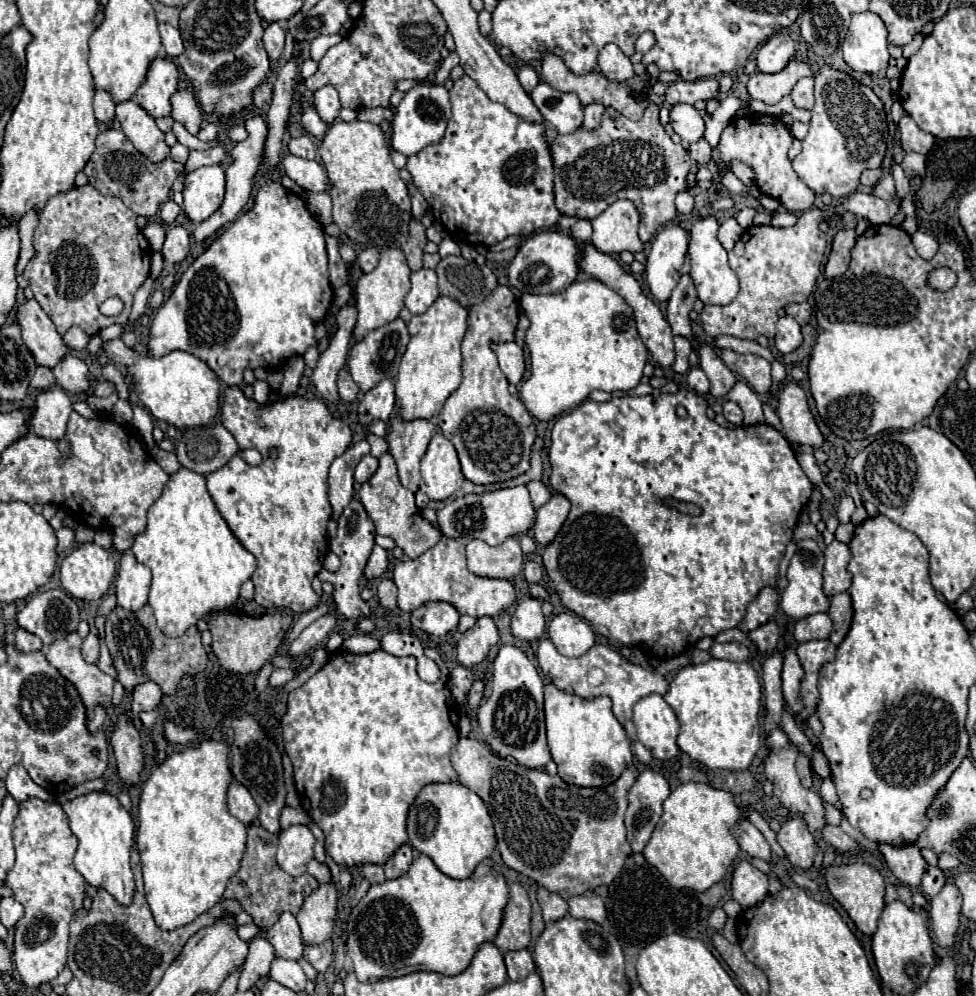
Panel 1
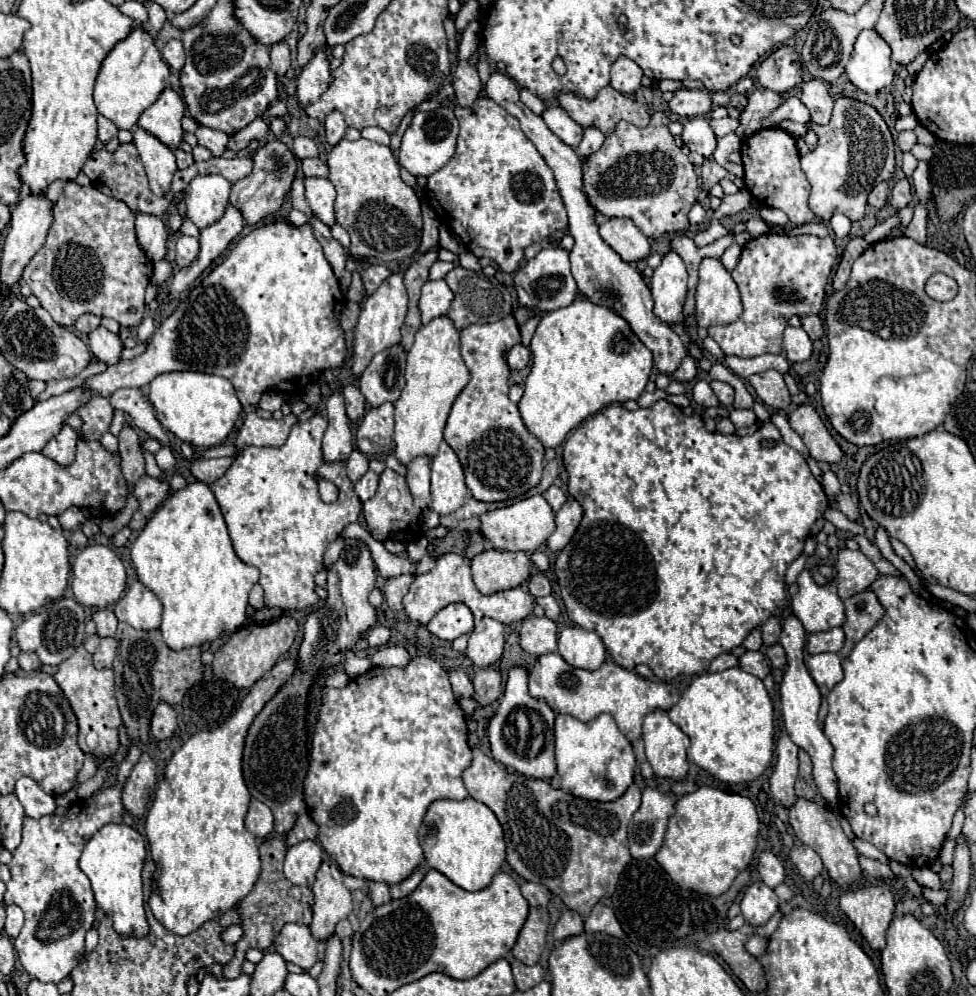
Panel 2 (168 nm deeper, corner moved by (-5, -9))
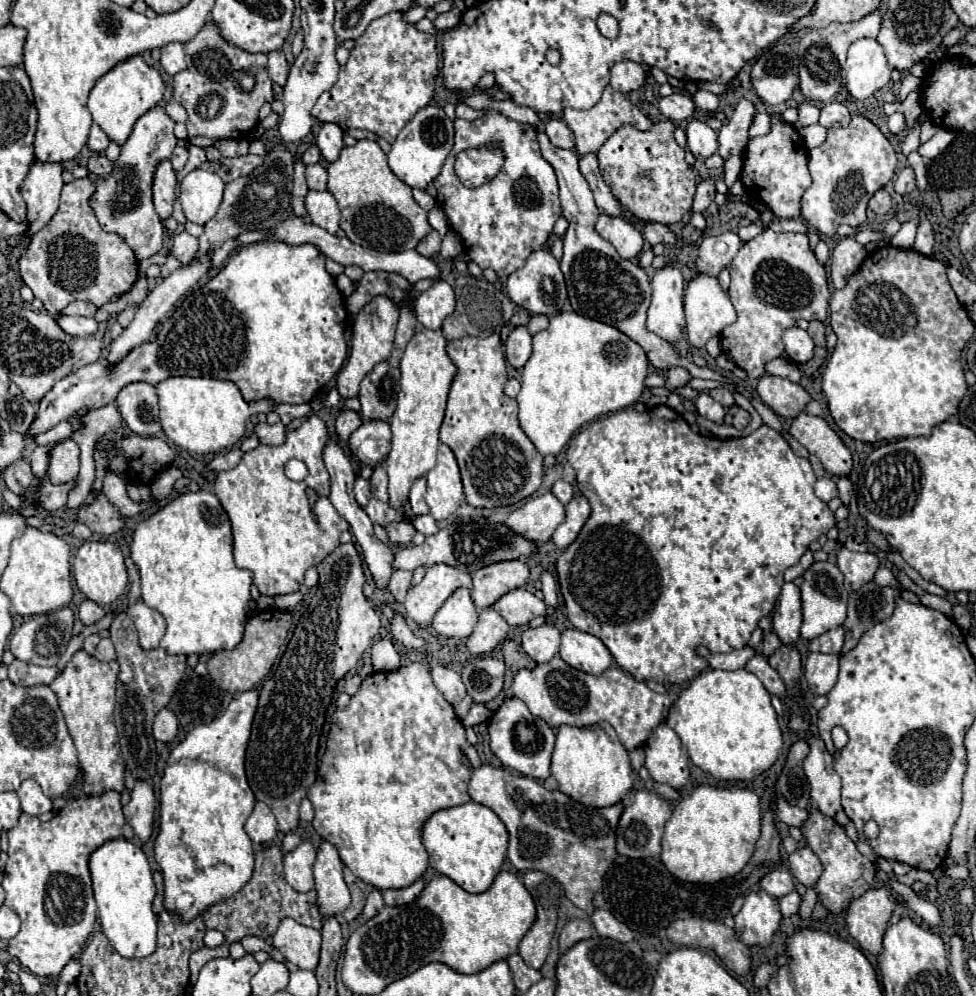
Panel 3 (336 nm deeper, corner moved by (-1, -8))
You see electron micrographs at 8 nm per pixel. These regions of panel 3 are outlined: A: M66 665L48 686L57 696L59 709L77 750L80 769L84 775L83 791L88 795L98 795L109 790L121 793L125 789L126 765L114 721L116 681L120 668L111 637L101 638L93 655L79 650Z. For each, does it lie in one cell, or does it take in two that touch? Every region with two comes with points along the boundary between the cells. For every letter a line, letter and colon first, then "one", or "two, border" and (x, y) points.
A: two, border (91, 655), (100, 661), (115, 661)

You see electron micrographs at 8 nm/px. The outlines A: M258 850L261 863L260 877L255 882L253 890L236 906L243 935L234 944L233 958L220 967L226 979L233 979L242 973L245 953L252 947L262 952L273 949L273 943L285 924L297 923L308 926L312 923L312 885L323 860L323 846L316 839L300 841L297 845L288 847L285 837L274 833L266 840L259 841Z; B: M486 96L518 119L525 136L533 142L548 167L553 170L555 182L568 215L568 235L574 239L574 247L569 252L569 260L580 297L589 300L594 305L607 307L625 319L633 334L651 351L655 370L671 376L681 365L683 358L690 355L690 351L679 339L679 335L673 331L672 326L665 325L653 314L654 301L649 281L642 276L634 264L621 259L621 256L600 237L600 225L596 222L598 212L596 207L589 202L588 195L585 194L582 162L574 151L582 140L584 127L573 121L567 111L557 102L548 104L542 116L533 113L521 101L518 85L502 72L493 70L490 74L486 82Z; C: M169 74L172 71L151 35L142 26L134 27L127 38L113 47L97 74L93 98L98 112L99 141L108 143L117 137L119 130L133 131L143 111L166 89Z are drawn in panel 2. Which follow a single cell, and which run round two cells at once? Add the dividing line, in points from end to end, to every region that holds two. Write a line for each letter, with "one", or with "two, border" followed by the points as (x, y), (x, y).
A: two, border (288, 847), (281, 868), (284, 876), (294, 884), (311, 888)
B: two, border (542, 116), (546, 125), (563, 142), (573, 148)
C: two, border (98, 114), (108, 118), (120, 129)

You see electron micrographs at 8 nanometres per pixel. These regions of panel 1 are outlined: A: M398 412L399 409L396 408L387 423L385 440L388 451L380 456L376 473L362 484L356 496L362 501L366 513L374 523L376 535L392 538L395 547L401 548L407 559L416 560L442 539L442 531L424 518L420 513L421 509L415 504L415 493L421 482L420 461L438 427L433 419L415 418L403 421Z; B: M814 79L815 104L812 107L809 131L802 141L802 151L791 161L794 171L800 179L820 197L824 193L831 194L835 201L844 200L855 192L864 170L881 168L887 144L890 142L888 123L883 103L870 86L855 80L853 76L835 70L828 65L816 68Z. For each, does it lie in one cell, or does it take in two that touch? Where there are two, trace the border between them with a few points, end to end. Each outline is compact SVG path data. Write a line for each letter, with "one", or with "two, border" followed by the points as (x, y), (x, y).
A: two, border (387, 452), (395, 463), (399, 481), (407, 489), (415, 492)
B: one

